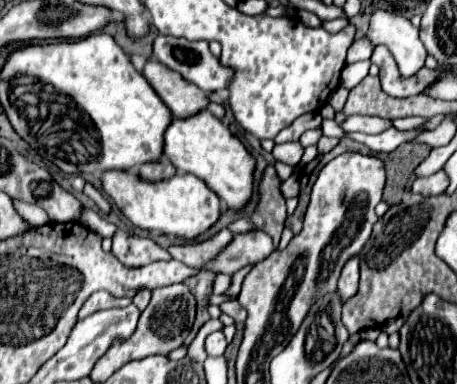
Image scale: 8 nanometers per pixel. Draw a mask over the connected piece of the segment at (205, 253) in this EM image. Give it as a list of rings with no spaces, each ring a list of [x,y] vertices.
[[[222,228],[218,234],[206,238],[204,242],[198,244],[186,244],[186,246],[168,246],[168,252],[174,260],[180,260],[188,266],[204,266],[220,246],[226,246],[232,240],[232,232]]]

